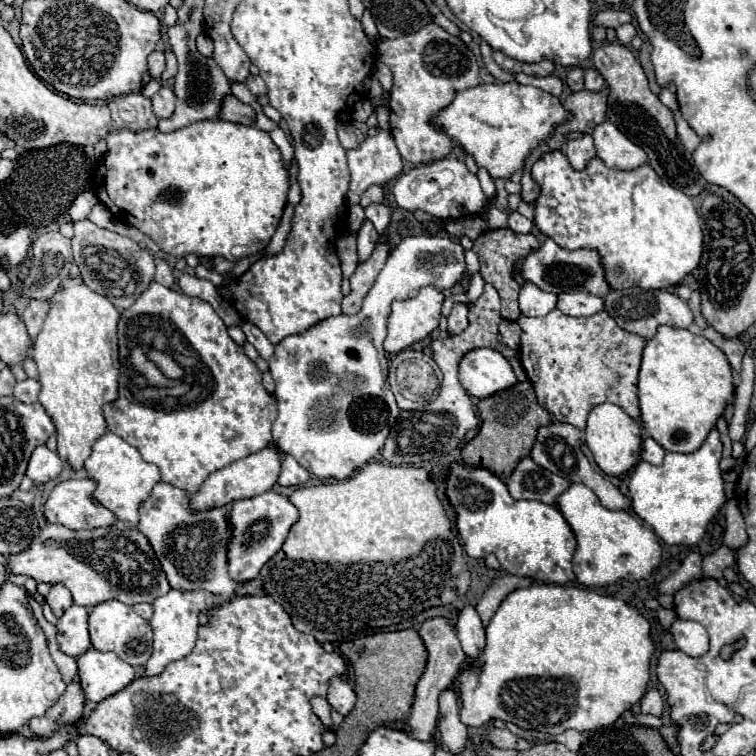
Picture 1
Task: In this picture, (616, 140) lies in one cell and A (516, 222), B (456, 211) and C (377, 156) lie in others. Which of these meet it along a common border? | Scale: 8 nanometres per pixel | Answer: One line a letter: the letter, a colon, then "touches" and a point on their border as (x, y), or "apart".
A: apart
B: apart
C: apart

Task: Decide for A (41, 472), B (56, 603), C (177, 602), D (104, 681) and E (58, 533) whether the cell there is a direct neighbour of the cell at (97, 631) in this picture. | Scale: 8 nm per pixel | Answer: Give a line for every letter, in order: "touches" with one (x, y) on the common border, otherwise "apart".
A: apart
B: apart
C: touches (152, 644)
D: touches (117, 656)
E: touches (110, 600)

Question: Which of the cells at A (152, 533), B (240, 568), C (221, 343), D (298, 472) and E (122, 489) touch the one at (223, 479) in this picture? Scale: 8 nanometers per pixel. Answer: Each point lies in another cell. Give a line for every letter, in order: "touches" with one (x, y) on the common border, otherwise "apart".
A: touches (203, 510)
B: touches (251, 496)
C: touches (229, 464)
D: touches (280, 467)
E: apart

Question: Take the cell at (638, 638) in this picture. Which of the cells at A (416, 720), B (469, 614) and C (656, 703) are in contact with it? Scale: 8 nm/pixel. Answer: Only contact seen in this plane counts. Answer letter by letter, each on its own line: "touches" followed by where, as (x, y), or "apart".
A: touches (458, 675)
B: touches (484, 646)
C: touches (641, 698)

